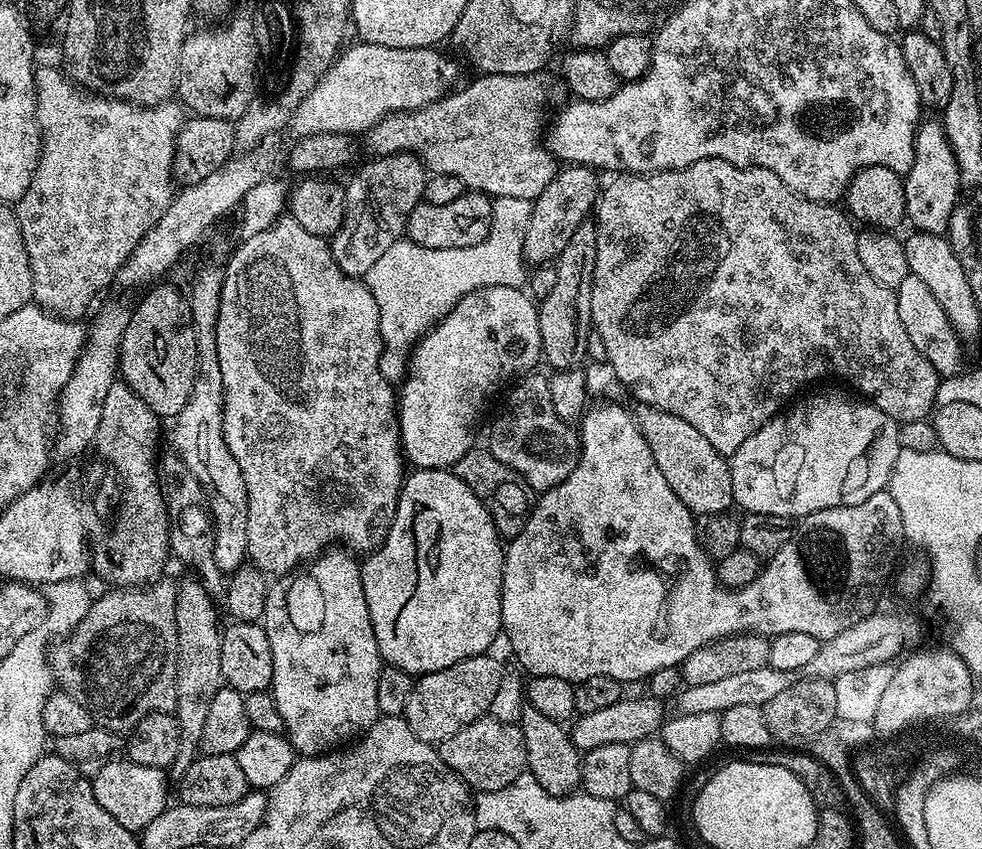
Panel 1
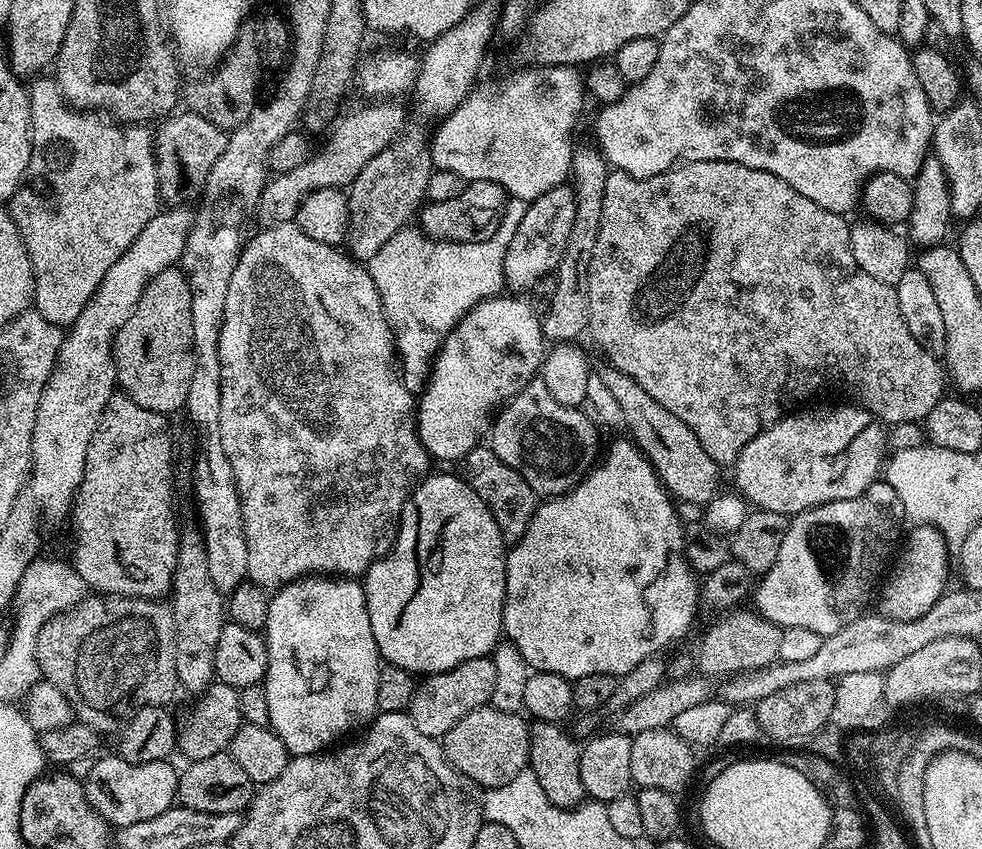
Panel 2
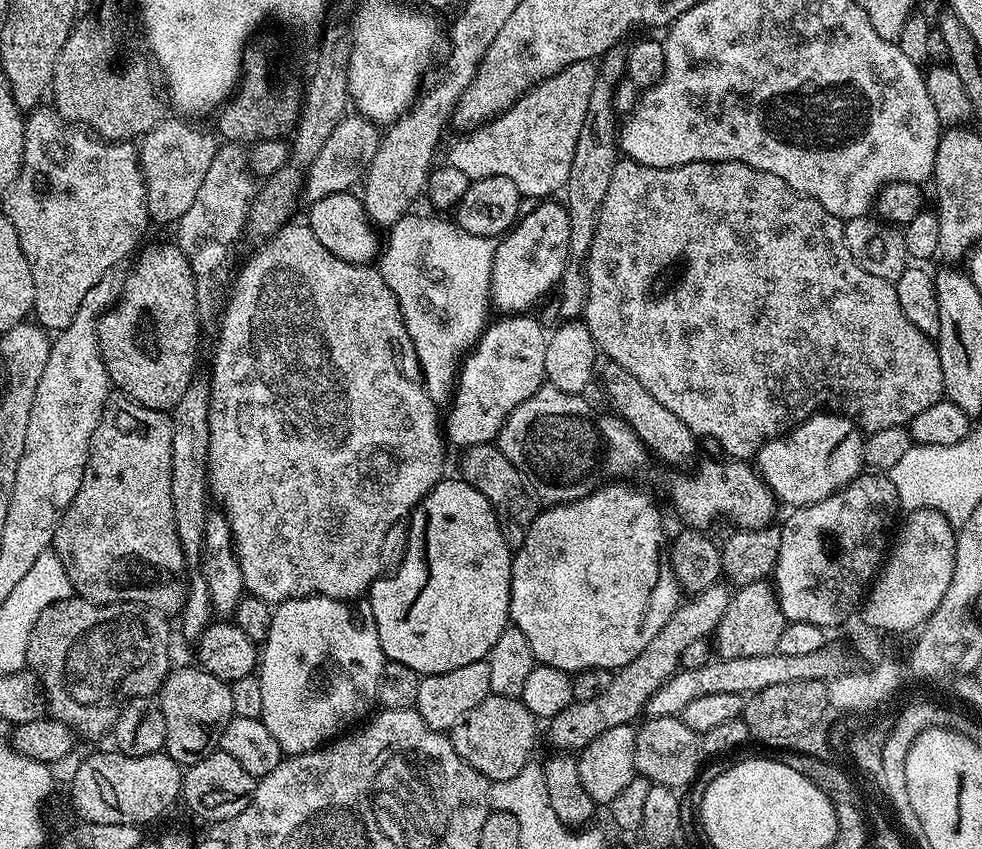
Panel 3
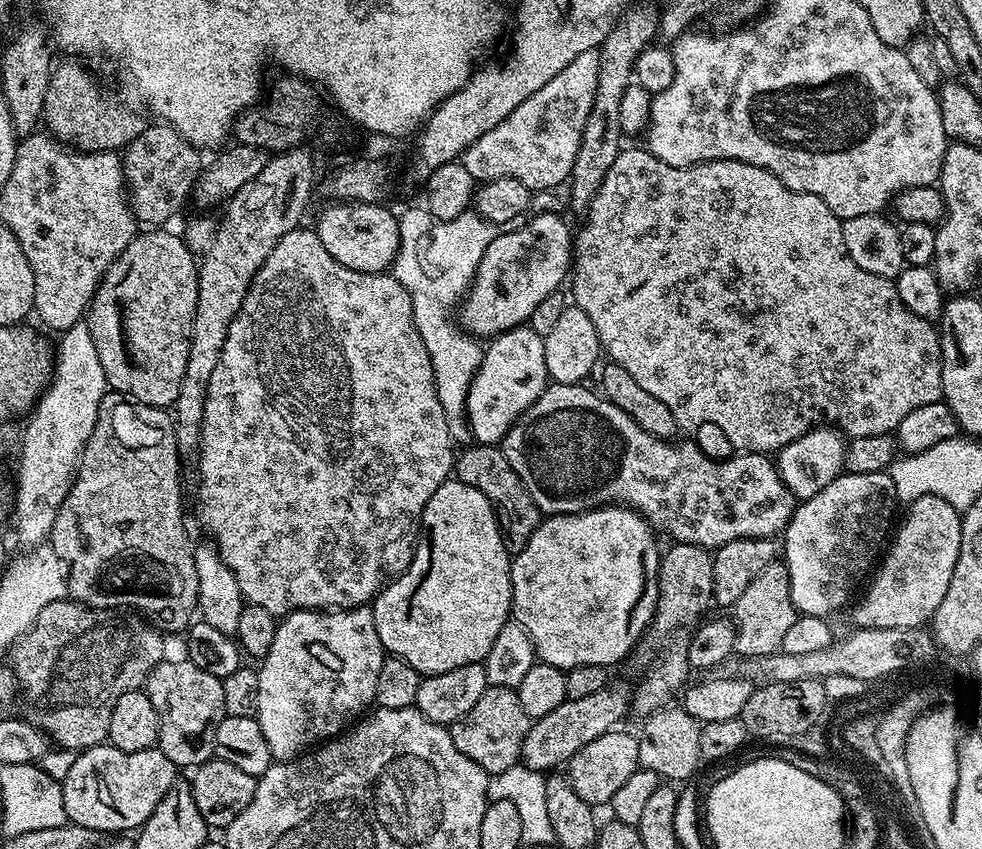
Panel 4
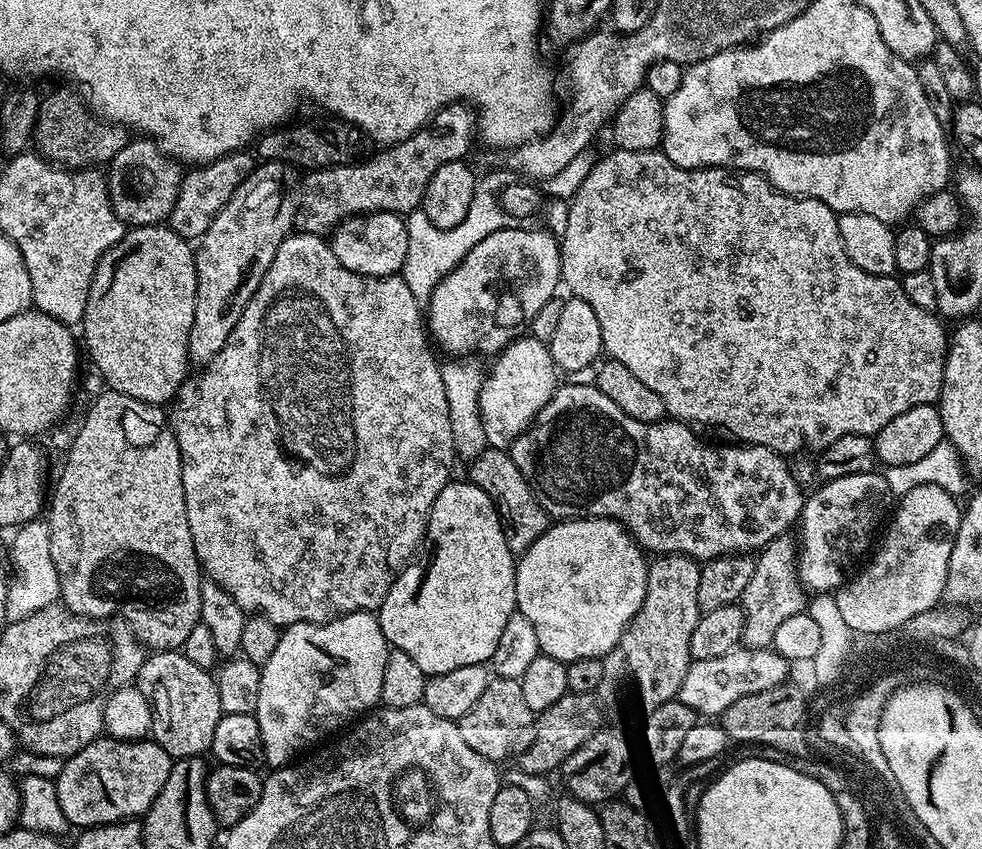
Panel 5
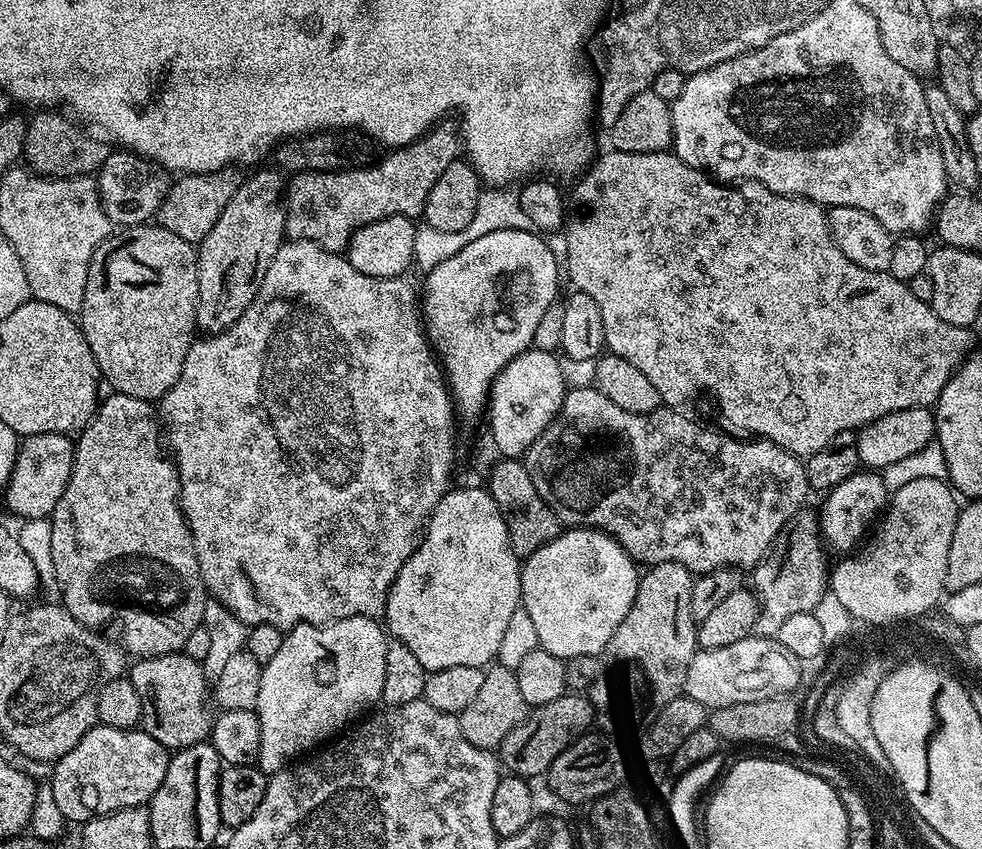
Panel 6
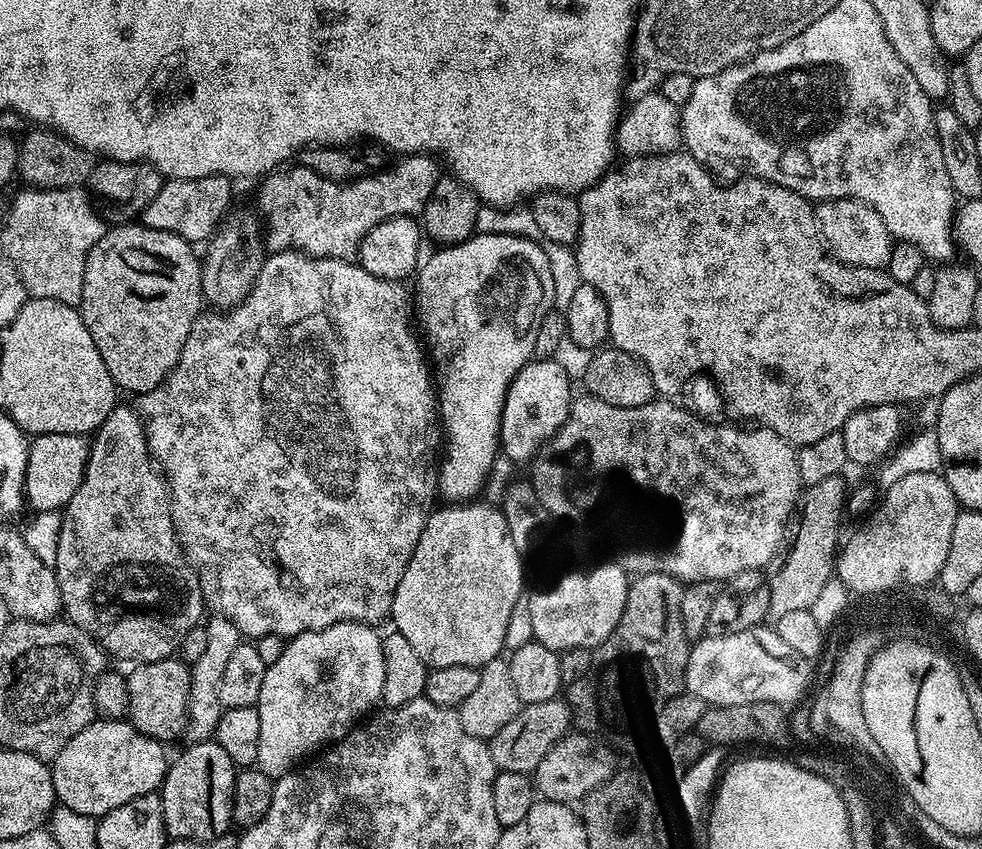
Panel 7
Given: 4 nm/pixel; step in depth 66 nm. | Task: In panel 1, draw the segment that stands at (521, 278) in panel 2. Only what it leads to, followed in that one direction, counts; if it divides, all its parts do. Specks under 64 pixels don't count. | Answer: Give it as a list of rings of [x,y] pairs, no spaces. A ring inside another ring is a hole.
[[[564,166],[556,173],[556,177],[538,194],[532,206],[532,212],[526,217],[522,256],[529,265],[544,264],[555,261],[556,257],[566,250],[566,242],[570,242],[570,234],[578,230],[583,220],[589,219],[598,199],[597,173],[588,166]]]

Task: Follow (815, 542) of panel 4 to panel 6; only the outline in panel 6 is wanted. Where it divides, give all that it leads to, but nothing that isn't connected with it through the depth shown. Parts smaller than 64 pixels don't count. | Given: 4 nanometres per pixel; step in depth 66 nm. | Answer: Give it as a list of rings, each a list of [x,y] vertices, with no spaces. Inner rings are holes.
[[[857,470],[850,478],[831,488],[823,500],[824,509],[820,508],[818,512],[821,537],[826,541],[829,549],[832,547],[836,552],[844,552],[840,554],[852,554],[861,547],[860,539],[864,535],[865,537],[869,535],[868,527],[872,523],[873,527],[881,513],[887,509],[890,493],[879,471]]]

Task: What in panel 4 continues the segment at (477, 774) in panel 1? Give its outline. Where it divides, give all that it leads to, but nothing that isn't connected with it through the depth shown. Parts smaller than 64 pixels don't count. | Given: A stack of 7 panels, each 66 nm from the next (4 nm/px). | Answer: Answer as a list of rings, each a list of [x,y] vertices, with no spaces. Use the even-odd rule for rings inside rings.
[[[489,687],[474,702],[474,707],[462,719],[451,725],[450,731],[454,738],[454,746],[466,754],[482,770],[489,774],[510,770],[515,764],[521,763],[520,751],[522,742],[528,733],[530,718],[526,710],[522,710],[522,702],[518,702],[518,694],[511,688]]]

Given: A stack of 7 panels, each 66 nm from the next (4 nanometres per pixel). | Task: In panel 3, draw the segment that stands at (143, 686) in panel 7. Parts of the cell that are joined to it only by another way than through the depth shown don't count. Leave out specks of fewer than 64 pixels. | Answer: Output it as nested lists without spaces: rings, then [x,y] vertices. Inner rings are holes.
[[[199,666],[169,671],[158,693],[158,705],[165,719],[163,751],[181,766],[202,762],[202,758],[217,751],[220,731],[234,715],[231,687]]]

